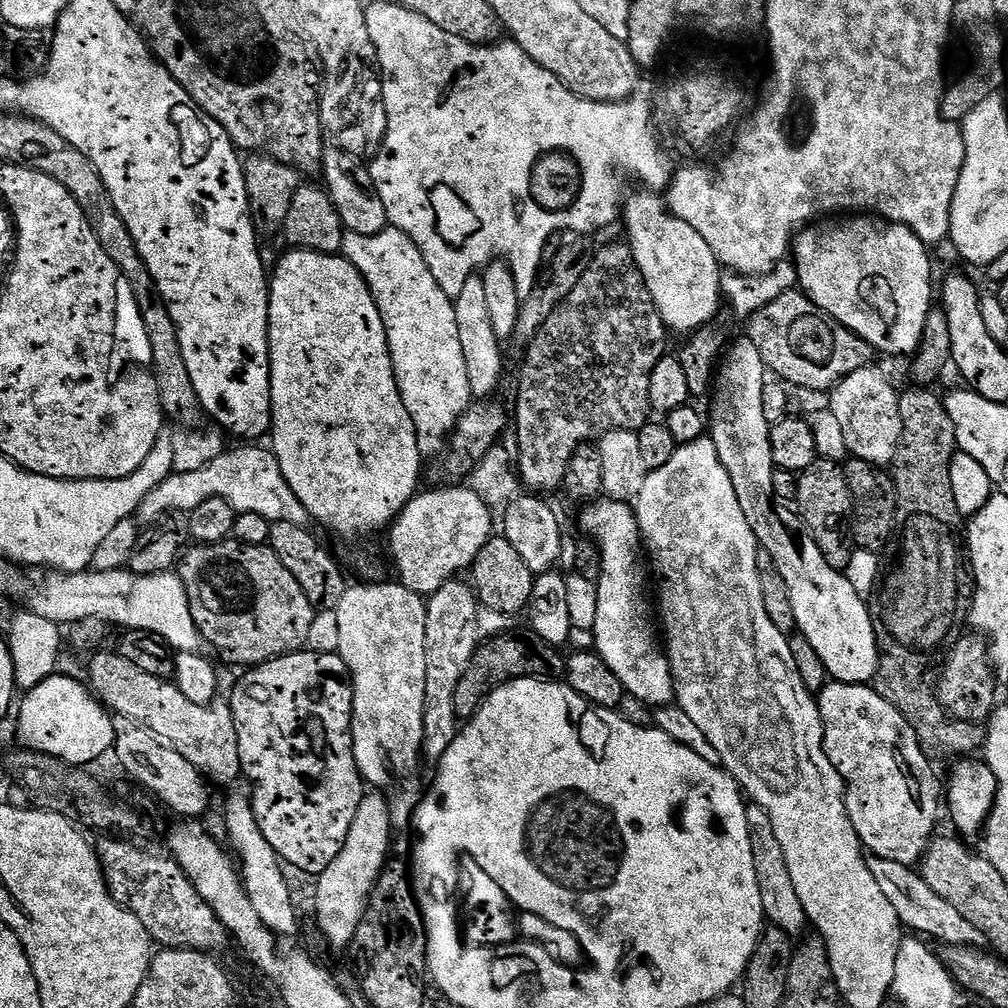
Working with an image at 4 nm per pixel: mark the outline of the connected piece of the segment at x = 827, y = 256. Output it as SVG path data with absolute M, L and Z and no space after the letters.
M872 214L849 216L852 217L841 224L820 222L805 227L795 237L794 263L799 287L823 312L861 336L877 353L911 357L920 346L928 312L934 307L929 245L923 244L906 226L894 224L890 220Z

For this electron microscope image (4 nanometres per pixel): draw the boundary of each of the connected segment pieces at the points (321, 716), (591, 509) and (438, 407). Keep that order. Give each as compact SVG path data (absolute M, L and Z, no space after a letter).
M309 650L291 652L288 656L280 656L277 660L267 660L264 664L257 664L236 684L236 689L230 695L234 726L238 730L238 754L243 775L256 789L250 792L252 809L256 815L258 826L270 842L270 846L285 865L297 868L300 872L318 874L338 858L338 850L342 850L342 842L346 842L346 834L350 834L350 822L354 822L354 814L358 814L358 806L364 801L366 785L360 776L358 766L354 762L352 753L352 702L353 693L350 691L350 664L337 653L316 653Z
M597 498L585 503L582 510L580 524L584 527L583 535L595 542L602 554L602 574L596 585L598 618L594 629L595 651L599 652L606 666L618 674L618 682L622 682L625 693L634 695L653 710L667 708L675 701L676 687L667 651L658 635L654 604L648 601L650 572L642 551L636 509L623 500Z
M388 226L384 232L374 234L373 237L345 231L342 255L362 274L378 306L378 314L382 314L398 390L402 394L402 402L406 402L406 410L410 410L410 419L414 421L421 457L428 458L435 452L443 453L456 431L456 425L464 419L468 405L474 400L470 378L466 378L466 358L462 358L462 342L458 342L458 322L453 297L445 294L438 282L434 282L434 274L430 274L430 266L426 266L422 250L418 250L412 239L397 228Z

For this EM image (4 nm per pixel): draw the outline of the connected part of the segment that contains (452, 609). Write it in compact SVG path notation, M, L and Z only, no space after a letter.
M459 579L450 580L426 600L426 702L422 718L425 761L440 761L454 742L458 731L454 690L458 690L458 682L462 682L462 674L466 674L466 666L470 666L470 658L474 658L482 640L478 626L481 605L475 591L467 583L460 583Z

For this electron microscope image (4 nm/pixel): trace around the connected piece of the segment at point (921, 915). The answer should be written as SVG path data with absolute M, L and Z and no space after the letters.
M869 855L867 857L868 861L868 869L870 870L870 874L874 874L874 882L878 882L879 888L882 889L882 894L890 901L890 906L894 906L894 914L898 914L898 918L900 919L901 925L905 929L908 928L909 933L919 934L921 937L929 938L928 936L933 936L934 939L940 940L939 943L941 945L945 944L953 944L954 946L962 946L963 944L967 944L969 946L980 946L985 943L984 935L982 934L982 930L978 930L978 926L973 926L972 923L967 918L962 918L962 914L958 914L958 910L954 910L954 906L950 906L950 902L945 902L943 898L938 898L938 894L934 894L934 890L930 890L930 886L926 886L926 882L923 878L921 878L919 871L915 867L903 864L902 862L890 862L890 858L878 858L877 856Z

